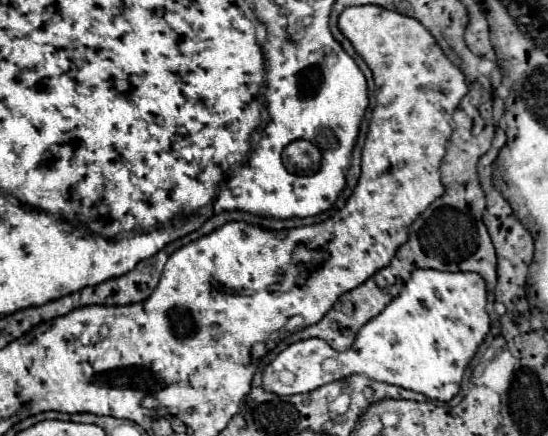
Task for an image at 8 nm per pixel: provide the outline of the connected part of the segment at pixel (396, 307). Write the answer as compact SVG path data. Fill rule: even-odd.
M417 268L411 272L411 278L405 282L401 294L393 298L381 314L377 314L375 318L371 318L367 324L361 326L349 350L345 352L331 350L331 346L321 338L307 338L295 342L287 346L283 352L279 352L271 364L267 364L267 368L263 370L263 388L277 396L289 396L289 394L311 392L323 384L329 384L331 380L341 380L351 374L365 374L379 382L421 392L431 400L449 402L459 392L465 368L473 358L477 346L483 342L485 334L489 332L485 296L487 296L485 280L475 272L439 272L431 268L429 270Z

